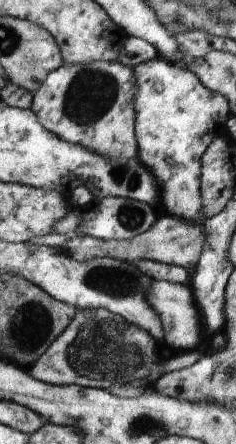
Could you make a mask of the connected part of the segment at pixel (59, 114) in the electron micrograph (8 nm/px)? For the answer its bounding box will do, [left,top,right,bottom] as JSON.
[30,60,138,161]

